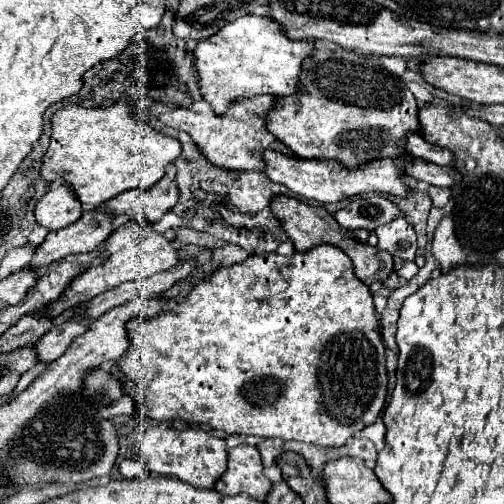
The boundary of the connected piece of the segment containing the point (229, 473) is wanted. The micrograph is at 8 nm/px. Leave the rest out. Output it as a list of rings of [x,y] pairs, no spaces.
[[[244,443],[228,449],[228,469],[214,485],[218,493],[224,495],[248,493],[250,497],[264,501],[270,487],[272,483],[264,475],[264,465],[254,445]]]

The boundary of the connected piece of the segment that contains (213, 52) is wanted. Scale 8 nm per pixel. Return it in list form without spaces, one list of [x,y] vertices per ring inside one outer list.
[[[246,15],[240,19],[234,19],[232,23],[226,23],[220,33],[200,41],[194,49],[196,53],[196,69],[200,73],[200,89],[204,99],[214,107],[216,113],[226,113],[230,105],[240,97],[258,97],[258,95],[296,95],[300,91],[300,71],[302,63],[312,57],[314,43],[312,41],[300,41],[290,39],[284,31],[284,27],[272,19],[272,17],[260,17],[260,15]]]

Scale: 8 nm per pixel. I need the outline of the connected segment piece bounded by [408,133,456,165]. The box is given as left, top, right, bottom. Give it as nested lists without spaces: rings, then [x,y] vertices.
[[[418,133],[408,135],[408,153],[418,157],[418,159],[424,159],[424,161],[430,161],[430,163],[438,163],[438,165],[452,165],[456,161],[452,151],[424,141],[424,137],[418,135]]]

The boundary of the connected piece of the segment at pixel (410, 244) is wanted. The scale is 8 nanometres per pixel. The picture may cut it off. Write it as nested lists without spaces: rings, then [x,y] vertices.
[[[404,215],[392,219],[386,225],[380,225],[380,229],[376,229],[376,235],[378,235],[380,249],[384,249],[390,255],[400,257],[404,261],[414,261],[414,257],[416,257],[416,233]]]

